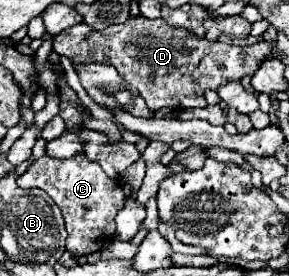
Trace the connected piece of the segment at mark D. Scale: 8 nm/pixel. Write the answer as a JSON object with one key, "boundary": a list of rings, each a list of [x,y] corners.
{"boundary":[[[131,16],[127,22],[113,24],[101,32],[87,24],[77,24],[53,38],[53,50],[59,56],[67,56],[73,64],[101,62],[115,66],[117,72],[139,90],[151,110],[163,106],[175,110],[205,108],[207,102],[203,92],[217,90],[245,74],[253,74],[259,68],[259,62],[271,56],[271,46],[267,42],[251,46],[231,46],[222,42],[209,44],[204,38],[195,38],[185,28],[169,26],[163,18],[149,20],[145,16]]]}

